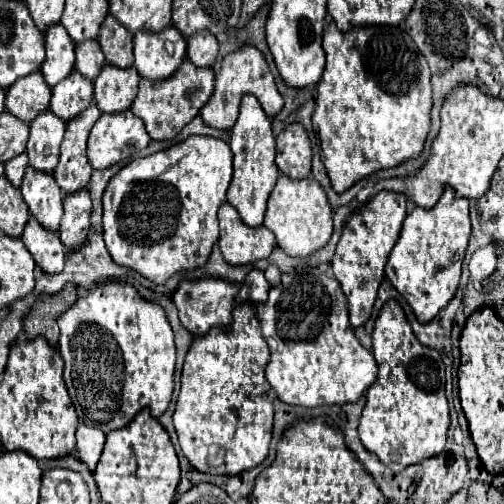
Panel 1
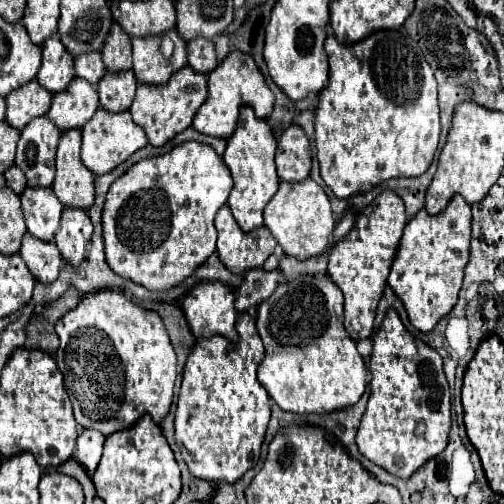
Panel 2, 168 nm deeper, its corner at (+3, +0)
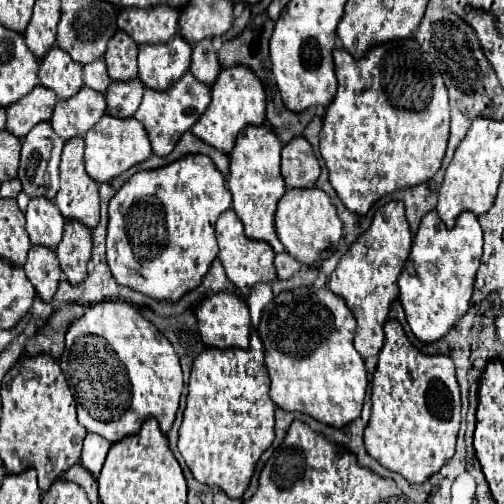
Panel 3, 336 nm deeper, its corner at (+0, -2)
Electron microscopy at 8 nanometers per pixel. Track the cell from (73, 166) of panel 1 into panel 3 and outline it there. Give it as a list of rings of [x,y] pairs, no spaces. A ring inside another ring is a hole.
[[[74,137],[64,145],[56,205],[66,219],[78,219],[86,227],[96,227],[100,219],[98,183],[84,171],[82,137]]]

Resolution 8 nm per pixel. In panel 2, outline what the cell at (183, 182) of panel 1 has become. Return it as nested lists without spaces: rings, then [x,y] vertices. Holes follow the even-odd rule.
[[[185,143],[173,151],[143,159],[127,169],[109,189],[103,209],[105,261],[121,277],[143,285],[149,291],[163,291],[179,285],[215,251],[215,213],[227,203],[233,179],[225,161],[203,143]]]

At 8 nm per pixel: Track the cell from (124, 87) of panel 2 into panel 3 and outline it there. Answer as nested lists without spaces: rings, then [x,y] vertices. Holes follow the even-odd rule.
[[[140,79],[112,81],[106,89],[108,113],[114,117],[132,117],[140,105],[144,85]]]

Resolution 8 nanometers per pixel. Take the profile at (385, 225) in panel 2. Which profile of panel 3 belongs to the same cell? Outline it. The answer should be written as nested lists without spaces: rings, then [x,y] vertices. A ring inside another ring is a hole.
[[[388,201],[382,205],[372,219],[372,225],[350,245],[350,249],[338,261],[338,267],[330,275],[328,287],[334,295],[344,297],[348,309],[356,317],[356,337],[354,347],[362,357],[378,355],[384,345],[384,321],[388,317],[390,303],[398,297],[398,275],[404,267],[404,261],[410,255],[412,233],[404,215],[402,201]]]

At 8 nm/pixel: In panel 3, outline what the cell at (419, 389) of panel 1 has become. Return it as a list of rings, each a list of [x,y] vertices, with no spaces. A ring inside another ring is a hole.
[[[394,319],[384,325],[384,347],[378,355],[378,369],[372,379],[372,415],[364,431],[364,447],[382,467],[400,473],[410,483],[424,483],[452,455],[460,427],[460,389],[454,363],[448,355],[424,355],[406,337],[402,325]]]

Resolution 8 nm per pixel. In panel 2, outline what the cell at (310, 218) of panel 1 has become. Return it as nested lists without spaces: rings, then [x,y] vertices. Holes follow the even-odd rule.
[[[309,177],[301,183],[281,181],[279,191],[265,207],[265,227],[273,233],[283,253],[295,259],[309,259],[325,253],[329,237],[335,229],[335,219],[327,193]]]

